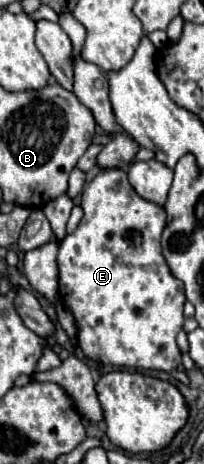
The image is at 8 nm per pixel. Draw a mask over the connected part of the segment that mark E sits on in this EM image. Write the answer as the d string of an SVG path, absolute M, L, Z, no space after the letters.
M118 168L102 170L90 182L88 188L84 188L82 192L80 206L84 210L84 218L76 232L68 234L60 242L56 258L60 270L60 298L76 318L78 346L82 348L86 358L102 360L112 366L174 372L180 364L176 334L182 330L182 306L186 298L182 282L172 276L160 250L160 236L166 224L166 212L160 206L140 198L130 186L126 172Z

